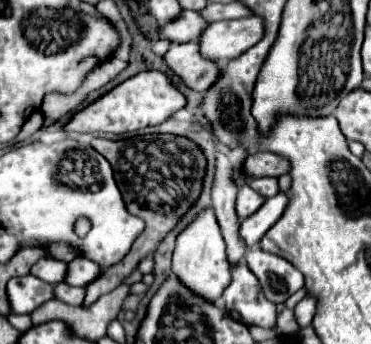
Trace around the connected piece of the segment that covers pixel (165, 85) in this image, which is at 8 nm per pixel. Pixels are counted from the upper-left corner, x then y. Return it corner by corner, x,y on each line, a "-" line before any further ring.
140,72
126,82
118,84
86,108
72,114
72,118
62,126
64,132
110,132
110,134
124,134
134,132
146,126
160,124
168,120
176,110
186,104
186,98
172,86
172,82
160,72

